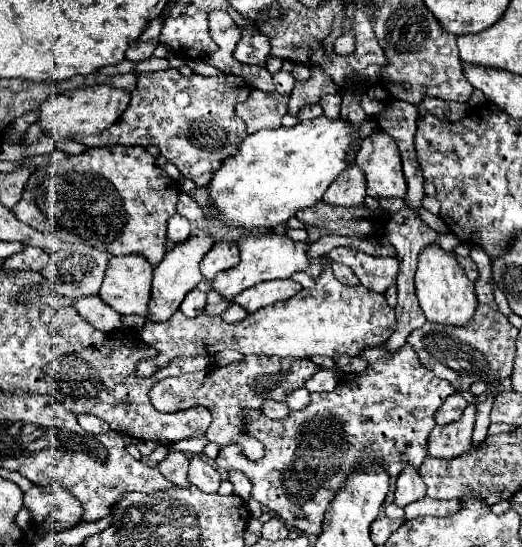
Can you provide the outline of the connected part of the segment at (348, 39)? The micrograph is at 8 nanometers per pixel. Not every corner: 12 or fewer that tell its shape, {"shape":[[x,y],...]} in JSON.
{"shape":[[351,29],[347,31],[334,44],[336,53],[350,54],[355,49],[355,37]]}

